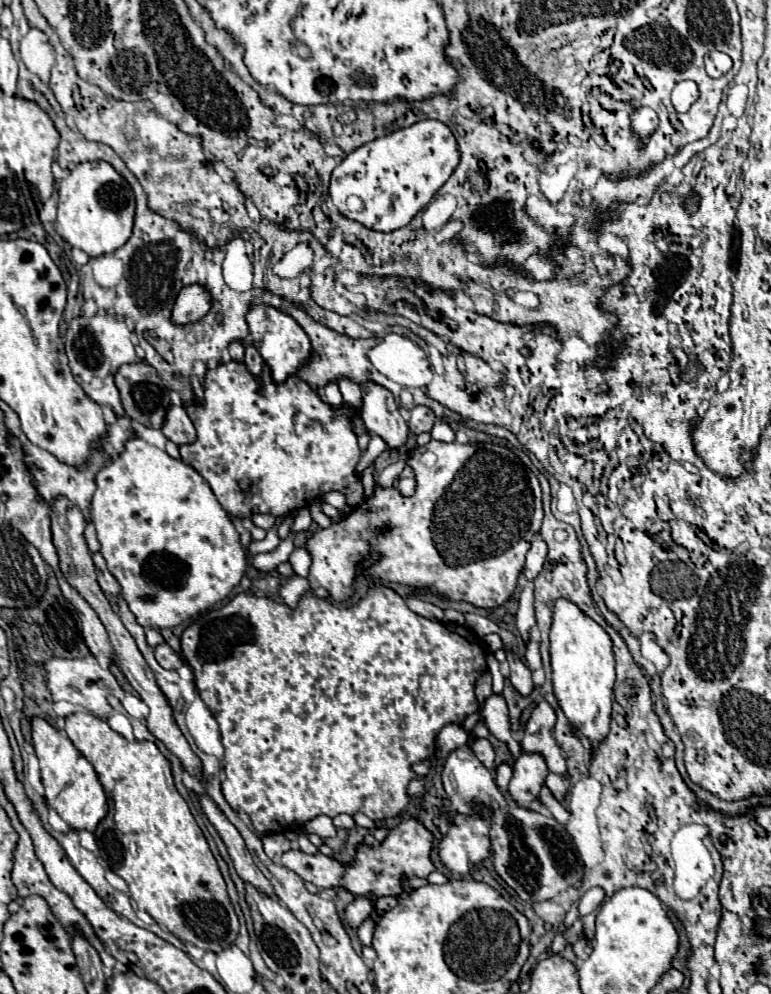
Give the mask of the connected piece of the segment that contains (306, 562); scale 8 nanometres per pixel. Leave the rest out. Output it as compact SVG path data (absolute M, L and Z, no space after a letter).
M296 547L296 549L292 551L288 563L292 565L292 569L294 569L298 575L306 577L308 571L310 571L310 565L312 565L312 557L310 557L310 553L308 553L306 547Z

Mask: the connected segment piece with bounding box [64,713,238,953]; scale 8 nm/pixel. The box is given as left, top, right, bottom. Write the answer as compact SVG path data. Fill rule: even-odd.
M72 713L72 715L68 715L68 717L64 719L64 731L66 731L68 739L74 743L74 747L92 763L92 767L94 767L94 771L96 771L96 775L98 775L98 779L100 779L100 783L102 783L102 787L104 787L104 791L106 791L110 811L108 811L108 815L104 817L104 821L100 823L100 827L94 831L96 841L98 841L98 849L100 849L98 855L114 869L116 875L120 875L120 877L130 885L132 899L134 899L136 907L142 909L142 911L146 911L146 913L150 913L150 915L154 917L154 921L156 921L160 927L166 927L172 935L178 935L180 941L184 941L184 943L190 941L190 943L194 943L194 945L198 945L198 947L202 947L202 949L214 951L214 953L220 951L220 949L224 949L224 947L230 947L230 945L234 943L236 935L238 935L238 917L236 917L236 913L234 913L234 909L232 909L232 905L230 905L230 899L228 899L228 893L226 893L226 883L224 883L224 879L222 879L222 875L220 875L220 869L218 869L218 865L216 865L216 859L214 859L214 855L212 855L212 851L210 851L210 847L208 847L208 843L206 843L206 839L204 839L204 833L202 833L202 829L198 827L198 823L194 821L194 817L192 817L192 813L190 813L190 809L188 809L188 805L186 805L186 801L182 799L182 795L180 795L180 793L176 791L176 787L174 787L172 771L170 771L168 759L158 751L158 747L156 747L152 741L132 741L132 743L128 743L122 735L118 735L116 731L112 731L104 719L100 719L100 717L92 715L92 713Z

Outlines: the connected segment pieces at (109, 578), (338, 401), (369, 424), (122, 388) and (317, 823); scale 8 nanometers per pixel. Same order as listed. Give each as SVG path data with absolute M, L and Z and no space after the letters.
M94 553L92 555L94 559L94 565L96 565L96 573L98 573L98 583L102 587L102 591L108 595L118 595L120 593L120 583L116 581L116 577L106 569L106 561L100 553Z
M328 383L322 389L322 399L324 399L324 403L330 405L332 411L338 411L342 407L342 393L340 393L340 389L338 389L336 383Z
M368 383L368 387L364 387L362 421L372 435L384 439L390 451L404 451L408 425L400 417L398 405L388 389L374 383Z
M128 363L124 367L120 367L120 371L116 373L116 387L120 391L122 397L122 407L126 417L130 417L132 421L142 423L144 427L154 427L160 429L164 425L166 419L166 411L170 409L172 401L170 401L170 389L162 383L162 379L158 377L156 369L148 363Z
M318 815L316 819L308 821L308 823L304 825L304 829L306 829L308 833L316 833L316 835L322 837L322 839L336 837L336 827L332 825L332 819L326 817L326 815Z

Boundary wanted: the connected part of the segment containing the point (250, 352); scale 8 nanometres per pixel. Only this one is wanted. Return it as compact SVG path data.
M246 343L244 365L248 367L248 371L250 371L256 379L260 379L260 375L262 375L262 359L260 359L260 353L256 351L256 347L252 347L252 343Z

